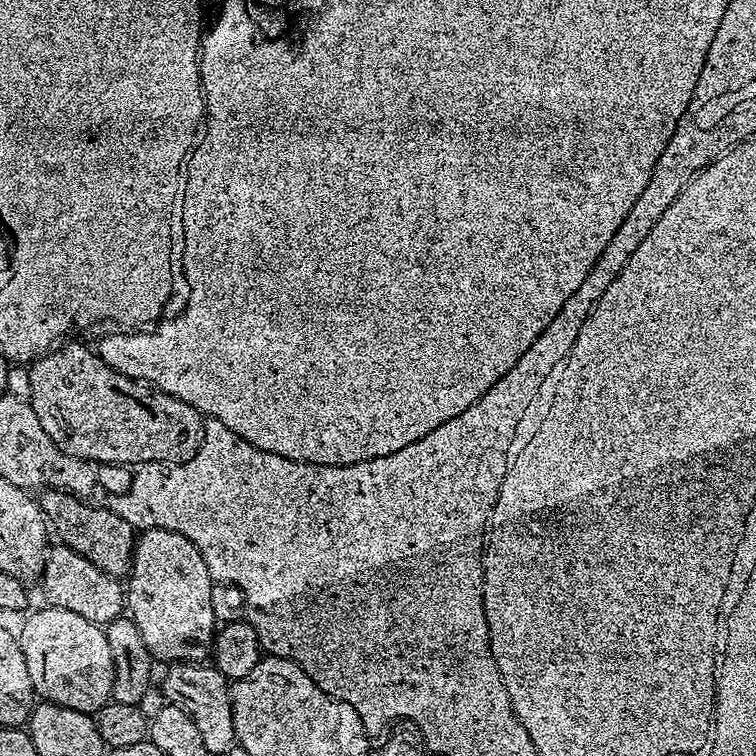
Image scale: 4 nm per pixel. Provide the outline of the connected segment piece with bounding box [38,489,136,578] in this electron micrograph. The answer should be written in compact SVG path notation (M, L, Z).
M45 489L38 503L49 523L60 536L59 541L86 557L104 573L115 578L123 577L131 571L136 530L128 522L119 518L106 506L92 506L89 501L71 492Z

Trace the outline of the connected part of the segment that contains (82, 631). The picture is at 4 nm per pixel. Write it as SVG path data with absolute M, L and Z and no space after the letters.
M45 607L38 609L33 616L25 615L24 625L18 631L22 654L26 658L26 670L30 670L30 682L37 697L41 701L66 706L70 710L95 714L102 705L112 700L114 686L114 658L110 654L110 642L104 628L71 610Z

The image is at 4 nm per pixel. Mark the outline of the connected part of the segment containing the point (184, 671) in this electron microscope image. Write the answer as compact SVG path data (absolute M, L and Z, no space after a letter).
M176 662L164 676L162 689L167 703L178 706L194 718L194 726L202 730L202 742L210 754L227 754L236 744L232 717L232 689L230 681L208 662Z

